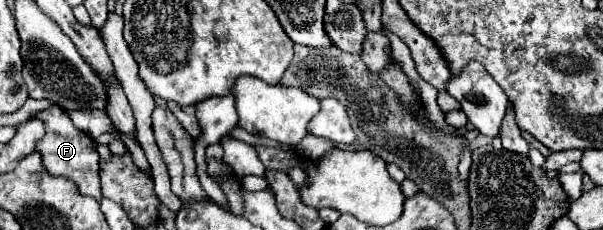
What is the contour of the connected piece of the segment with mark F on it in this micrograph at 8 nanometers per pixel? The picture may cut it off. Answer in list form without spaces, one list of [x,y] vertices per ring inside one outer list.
[[[48,107],[42,113],[34,115],[38,119],[42,119],[46,123],[46,135],[38,141],[36,151],[42,155],[42,163],[48,169],[48,173],[56,175],[56,177],[66,177],[72,179],[80,193],[90,195],[94,199],[102,199],[100,193],[100,177],[98,177],[98,151],[96,151],[96,143],[80,129],[76,129],[70,121],[70,117],[60,109],[60,107]]]

